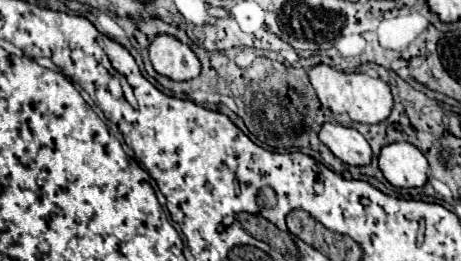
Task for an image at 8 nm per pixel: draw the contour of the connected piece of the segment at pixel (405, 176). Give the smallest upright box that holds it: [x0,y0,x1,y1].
[378,143,428,187]

